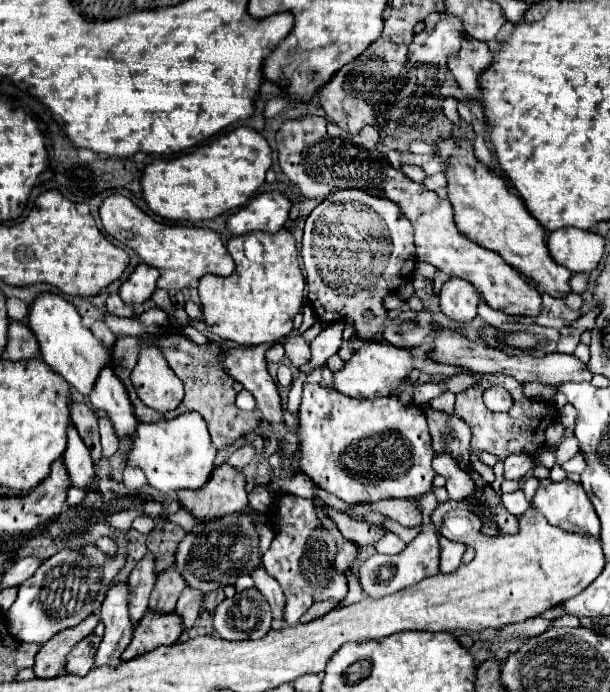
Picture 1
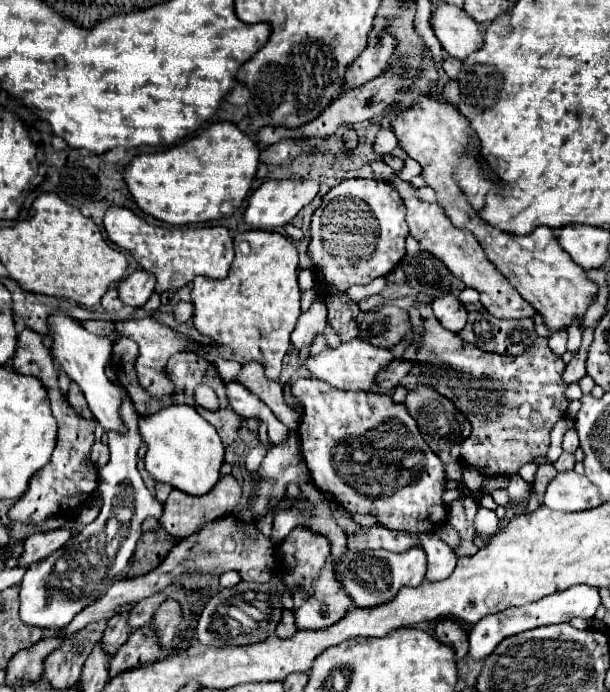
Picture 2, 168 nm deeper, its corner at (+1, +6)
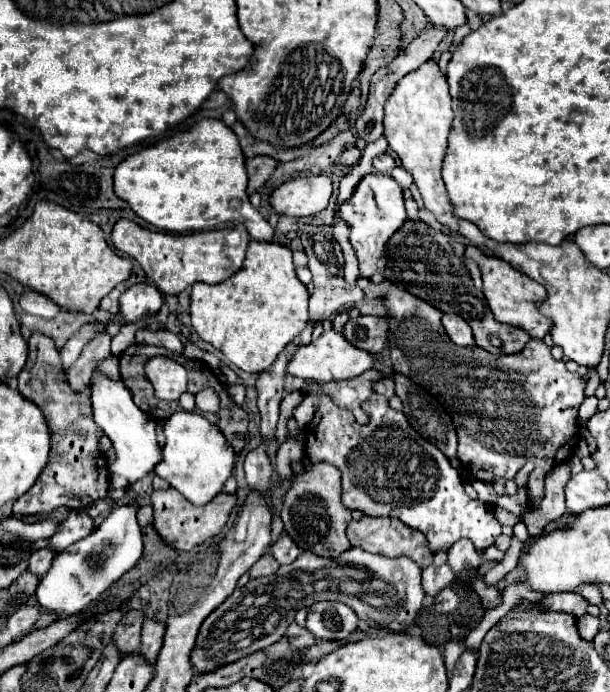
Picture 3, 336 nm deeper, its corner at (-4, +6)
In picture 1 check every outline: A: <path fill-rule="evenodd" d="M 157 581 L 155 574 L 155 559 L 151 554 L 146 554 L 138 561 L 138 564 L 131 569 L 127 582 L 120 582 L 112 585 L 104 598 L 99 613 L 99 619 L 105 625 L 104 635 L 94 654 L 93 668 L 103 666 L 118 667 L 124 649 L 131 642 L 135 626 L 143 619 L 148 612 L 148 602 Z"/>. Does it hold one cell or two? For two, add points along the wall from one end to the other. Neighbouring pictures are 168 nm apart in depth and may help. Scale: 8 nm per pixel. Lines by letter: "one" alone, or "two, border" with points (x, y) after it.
A: two, border (127, 582), (128, 617), (134, 626)

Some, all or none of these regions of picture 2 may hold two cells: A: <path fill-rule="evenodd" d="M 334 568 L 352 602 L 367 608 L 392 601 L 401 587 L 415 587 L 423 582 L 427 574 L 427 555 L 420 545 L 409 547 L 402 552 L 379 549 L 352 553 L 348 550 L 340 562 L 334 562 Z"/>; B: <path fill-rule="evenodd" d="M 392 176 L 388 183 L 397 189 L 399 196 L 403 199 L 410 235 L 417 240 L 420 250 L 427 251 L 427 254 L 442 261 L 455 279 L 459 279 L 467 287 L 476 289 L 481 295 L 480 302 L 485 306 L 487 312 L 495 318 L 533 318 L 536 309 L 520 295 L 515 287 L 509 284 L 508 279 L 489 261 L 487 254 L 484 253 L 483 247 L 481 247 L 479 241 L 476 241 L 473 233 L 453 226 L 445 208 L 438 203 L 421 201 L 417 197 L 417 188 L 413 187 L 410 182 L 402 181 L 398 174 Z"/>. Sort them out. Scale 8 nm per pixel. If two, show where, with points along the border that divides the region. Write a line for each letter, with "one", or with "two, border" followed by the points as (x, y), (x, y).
A: one
B: one

